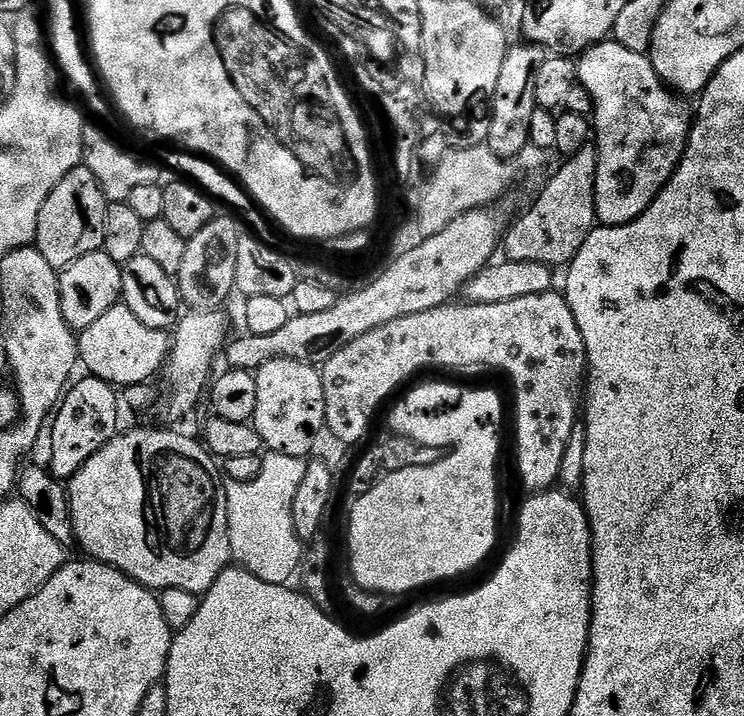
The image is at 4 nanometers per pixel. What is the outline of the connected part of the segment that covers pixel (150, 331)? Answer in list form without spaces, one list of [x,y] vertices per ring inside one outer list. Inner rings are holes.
[[[123,302],[106,310],[98,322],[86,326],[86,330],[78,336],[78,360],[85,368],[84,372],[120,390],[155,381],[155,376],[159,377],[167,364],[171,350],[169,333],[162,328],[145,326],[135,316],[134,310],[130,310]]]

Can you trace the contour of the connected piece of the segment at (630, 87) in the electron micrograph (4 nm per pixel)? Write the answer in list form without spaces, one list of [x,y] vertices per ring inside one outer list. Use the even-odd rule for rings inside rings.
[[[609,38],[600,44],[595,44],[592,48],[587,48],[581,52],[576,60],[576,79],[586,90],[590,90],[590,98],[594,102],[594,147],[596,155],[599,156],[598,174],[596,175],[596,219],[601,225],[610,228],[621,228],[624,224],[634,222],[639,218],[650,205],[656,201],[658,194],[668,184],[668,180],[675,174],[676,167],[684,157],[684,147],[688,145],[688,133],[692,131],[693,113],[688,112],[688,108],[683,104],[683,99],[677,98],[672,89],[661,80],[660,75],[654,70],[651,59],[645,53],[626,50],[626,46],[617,44],[615,40]]]

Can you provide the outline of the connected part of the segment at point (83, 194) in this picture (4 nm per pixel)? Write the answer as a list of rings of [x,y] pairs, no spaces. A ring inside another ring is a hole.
[[[83,166],[70,170],[54,190],[50,190],[50,198],[46,198],[42,210],[38,214],[38,230],[34,247],[54,269],[68,268],[78,258],[91,252],[103,249],[106,238],[106,214],[110,201],[102,194],[102,186],[98,186],[98,178],[90,174]]]

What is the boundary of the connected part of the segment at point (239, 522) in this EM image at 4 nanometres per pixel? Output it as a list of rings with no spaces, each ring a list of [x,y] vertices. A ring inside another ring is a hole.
[[[268,452],[262,459],[262,470],[258,474],[258,478],[254,478],[250,482],[228,480],[225,483],[232,559],[250,574],[262,578],[262,582],[287,585],[291,581],[288,579],[292,575],[293,579],[301,567],[302,557],[305,555],[305,545],[296,537],[292,507],[294,506],[294,494],[298,494],[298,486],[302,486],[302,478],[307,469],[308,464],[301,457]]]

